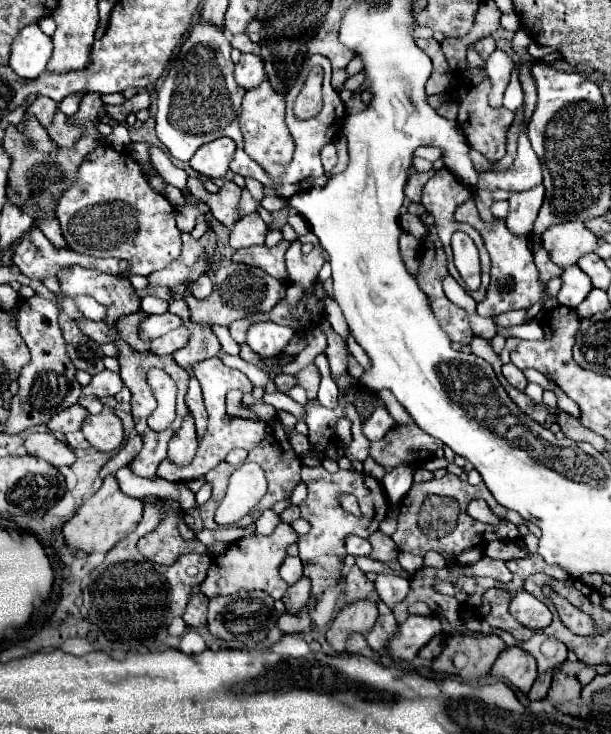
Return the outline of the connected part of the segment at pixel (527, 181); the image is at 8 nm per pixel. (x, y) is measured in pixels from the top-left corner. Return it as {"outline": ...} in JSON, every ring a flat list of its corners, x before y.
{"outline":[[520,130,518,136,518,156,510,170,494,174,487,171,479,174,478,189,510,190,510,192,524,192,534,188,536,184,542,184,542,168,538,156,532,152,532,146,528,144,526,130]]}

